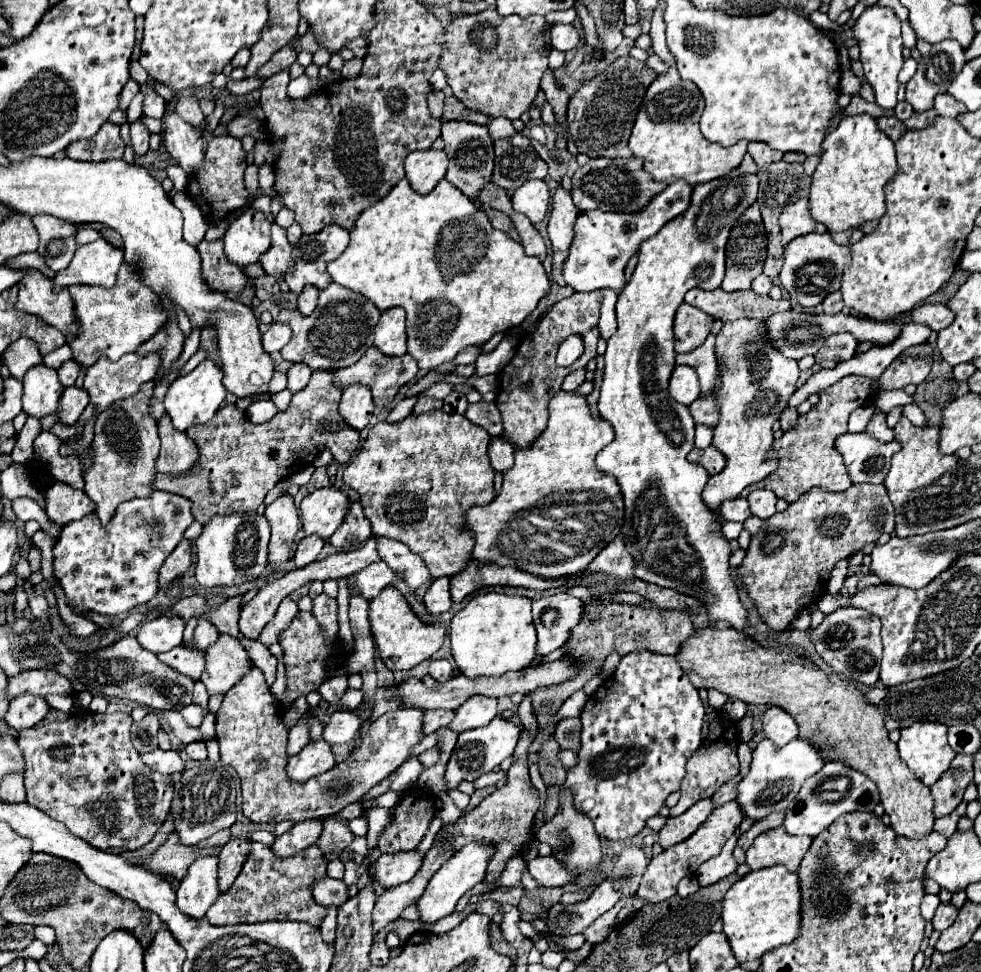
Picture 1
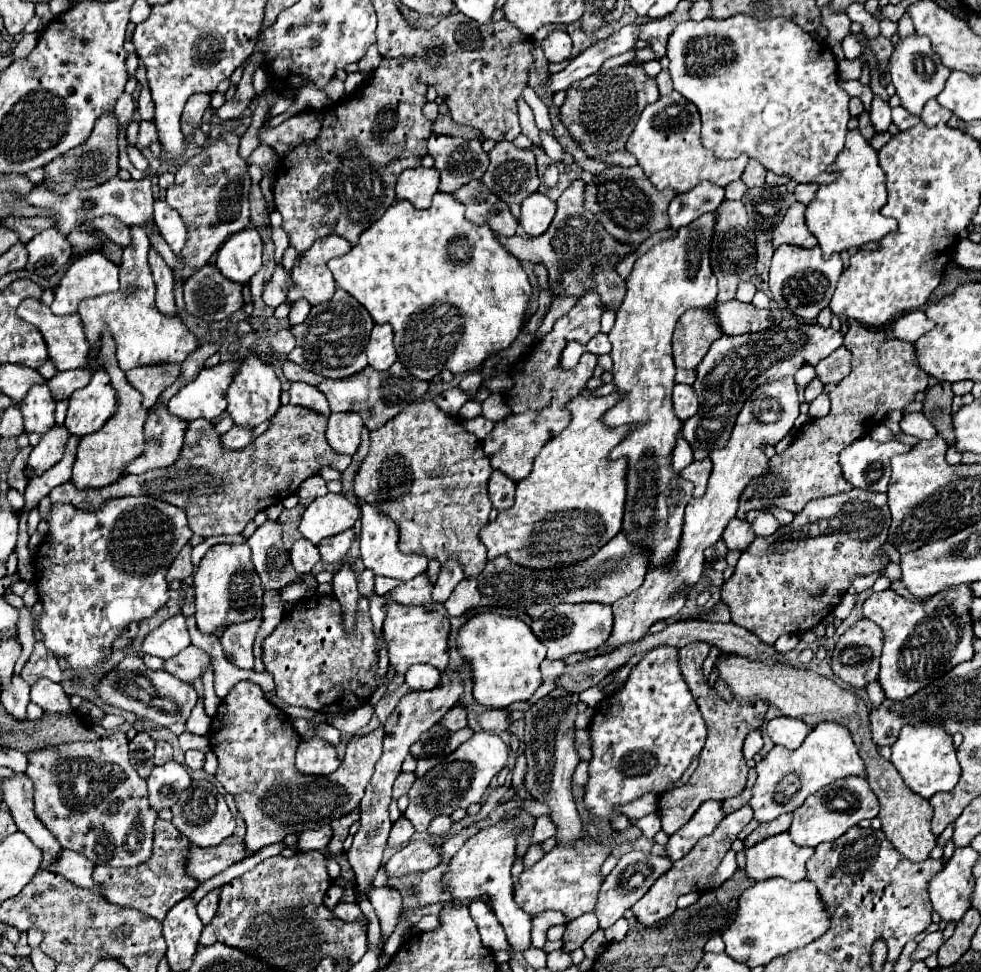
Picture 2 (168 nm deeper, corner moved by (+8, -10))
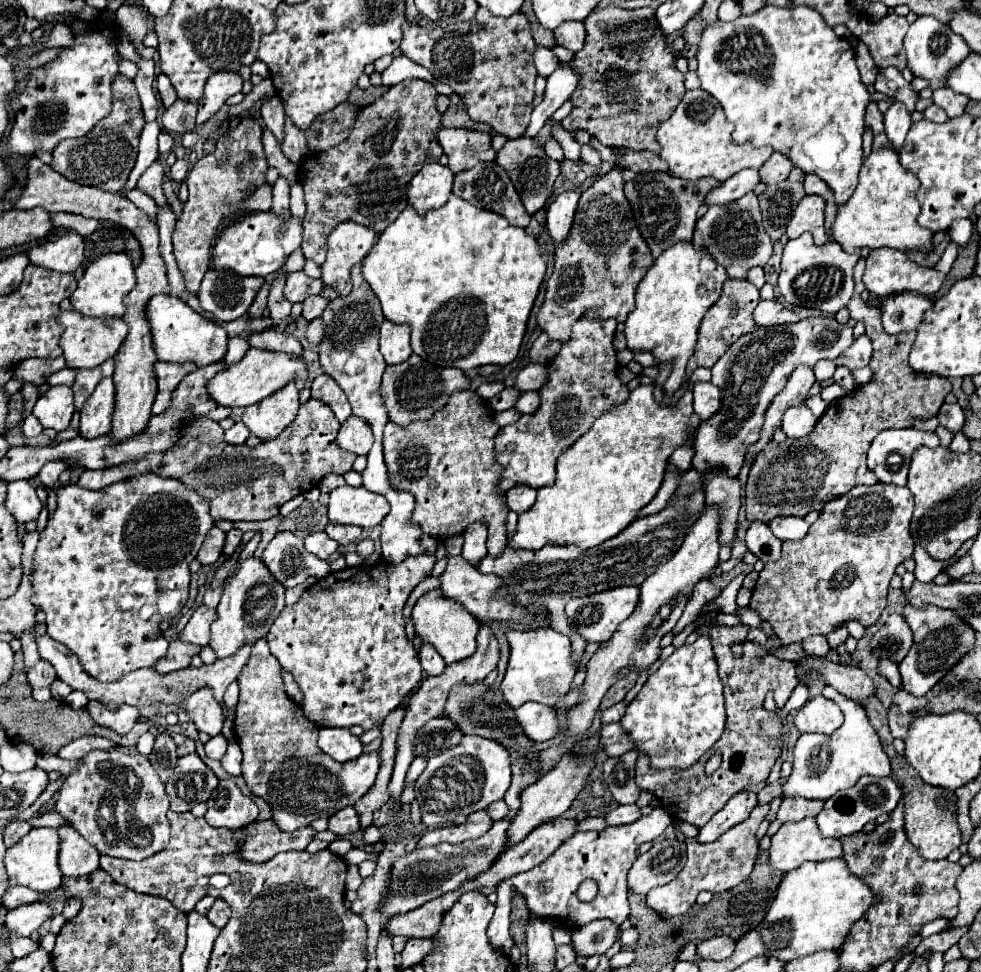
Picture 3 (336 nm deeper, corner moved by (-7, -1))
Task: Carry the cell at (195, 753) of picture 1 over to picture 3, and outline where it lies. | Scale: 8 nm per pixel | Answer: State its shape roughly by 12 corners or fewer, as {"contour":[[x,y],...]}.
{"contour":[[222,735],[204,745],[210,759],[222,759],[228,747]]}

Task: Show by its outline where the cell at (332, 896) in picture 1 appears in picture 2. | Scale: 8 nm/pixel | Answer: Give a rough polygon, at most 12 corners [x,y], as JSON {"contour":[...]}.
{"contour":[[339,902],[331,912],[337,918],[353,922],[363,918],[353,902]]}

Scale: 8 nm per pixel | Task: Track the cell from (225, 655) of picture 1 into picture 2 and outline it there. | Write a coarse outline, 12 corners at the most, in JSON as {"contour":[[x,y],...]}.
{"contour":[[195,646],[165,660],[163,670],[193,684],[211,666]]}

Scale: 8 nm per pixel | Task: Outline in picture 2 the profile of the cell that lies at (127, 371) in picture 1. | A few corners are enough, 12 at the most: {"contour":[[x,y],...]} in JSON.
{"contour":[[103,368],[71,394],[65,426],[97,432],[117,412]]}

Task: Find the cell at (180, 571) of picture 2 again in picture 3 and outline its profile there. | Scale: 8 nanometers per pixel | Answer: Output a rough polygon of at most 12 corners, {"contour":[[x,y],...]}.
{"contour":[[212,527],[200,547],[198,561],[214,565],[222,555],[226,533]]}

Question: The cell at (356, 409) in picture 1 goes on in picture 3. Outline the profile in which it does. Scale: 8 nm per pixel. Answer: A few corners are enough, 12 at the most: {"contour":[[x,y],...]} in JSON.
{"contour":[[352,415],[340,425],[336,443],[354,455],[372,447],[372,431]]}

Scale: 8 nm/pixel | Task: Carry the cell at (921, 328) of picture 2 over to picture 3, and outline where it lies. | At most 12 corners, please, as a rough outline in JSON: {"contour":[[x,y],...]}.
{"contour":[[912,293],[878,305],[886,333],[918,329],[932,301]]}

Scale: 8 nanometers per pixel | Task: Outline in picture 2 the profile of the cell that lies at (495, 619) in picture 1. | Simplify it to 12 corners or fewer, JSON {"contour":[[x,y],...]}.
{"contour":[[519,618],[457,632],[473,696],[507,708],[541,686],[545,646]]}

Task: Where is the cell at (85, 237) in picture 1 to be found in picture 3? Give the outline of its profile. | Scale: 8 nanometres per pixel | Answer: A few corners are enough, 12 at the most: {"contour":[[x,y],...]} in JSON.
{"contour":[[146,123],[140,135],[134,169],[126,185],[117,192],[126,193],[140,175],[158,159],[160,125]]}

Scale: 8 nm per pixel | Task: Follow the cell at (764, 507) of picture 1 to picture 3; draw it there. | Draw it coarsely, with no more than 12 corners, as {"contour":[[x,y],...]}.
{"contour":[[776,517],[772,533],[782,541],[800,541],[808,523],[798,517]]}

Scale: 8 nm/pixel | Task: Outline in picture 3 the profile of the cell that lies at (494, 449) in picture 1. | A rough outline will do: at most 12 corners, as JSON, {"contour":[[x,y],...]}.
{"contour":[[514,487],[506,505],[514,513],[526,513],[536,503],[536,491]]}

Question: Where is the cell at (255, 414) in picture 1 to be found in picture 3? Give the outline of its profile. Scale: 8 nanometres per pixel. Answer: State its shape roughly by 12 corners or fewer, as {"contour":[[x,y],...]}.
{"contour":[[236,423],[224,433],[230,445],[242,445],[248,435],[244,423]]}

